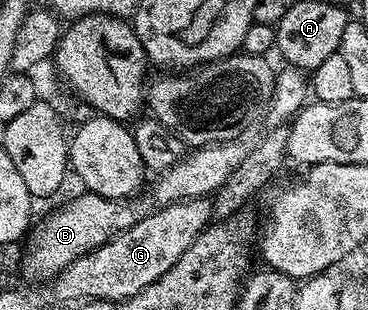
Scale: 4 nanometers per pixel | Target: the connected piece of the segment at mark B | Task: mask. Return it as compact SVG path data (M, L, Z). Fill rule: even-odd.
M81 192L78 198L62 204L53 210L41 223L32 227L27 241L24 243L25 255L21 258L21 270L29 279L37 284L48 283L56 274L63 272L67 264L79 260L87 252L107 244L119 232L139 224L147 213L147 207L141 203L140 197L104 198L98 194Z

